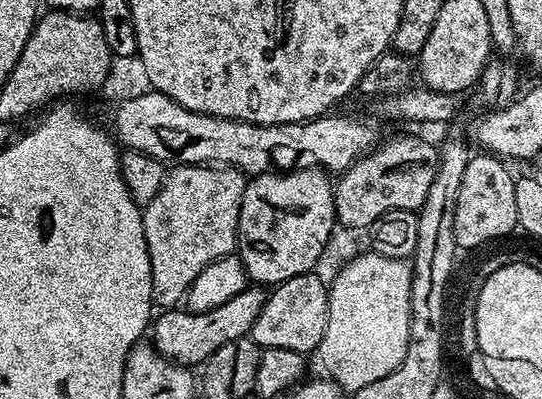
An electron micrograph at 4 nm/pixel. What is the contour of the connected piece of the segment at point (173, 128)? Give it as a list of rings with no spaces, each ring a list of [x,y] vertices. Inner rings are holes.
[[[152,89],[114,107],[112,134],[125,149],[139,150],[164,164],[233,166],[247,176],[293,170],[299,165],[298,158],[311,158],[315,167],[327,172],[341,172],[380,142],[377,128],[362,118],[323,116],[309,122],[257,126],[192,112]]]

